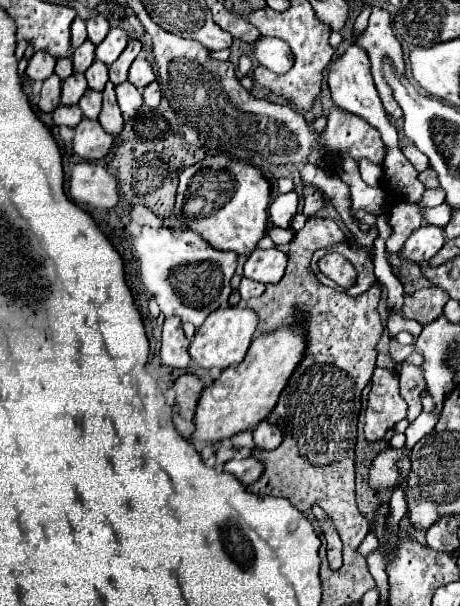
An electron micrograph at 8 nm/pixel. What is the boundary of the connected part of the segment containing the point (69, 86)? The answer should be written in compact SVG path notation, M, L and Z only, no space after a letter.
M72 74L70 78L66 78L62 82L62 104L64 106L78 104L80 96L84 96L86 90L88 90L88 86L86 86L84 74Z

